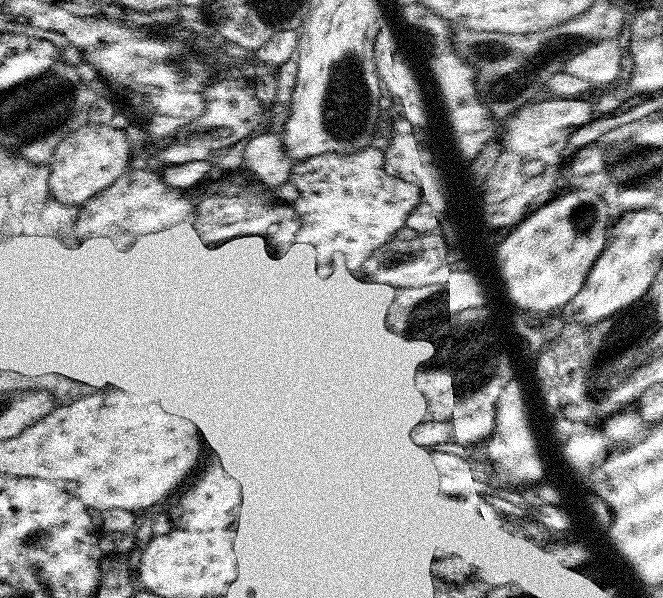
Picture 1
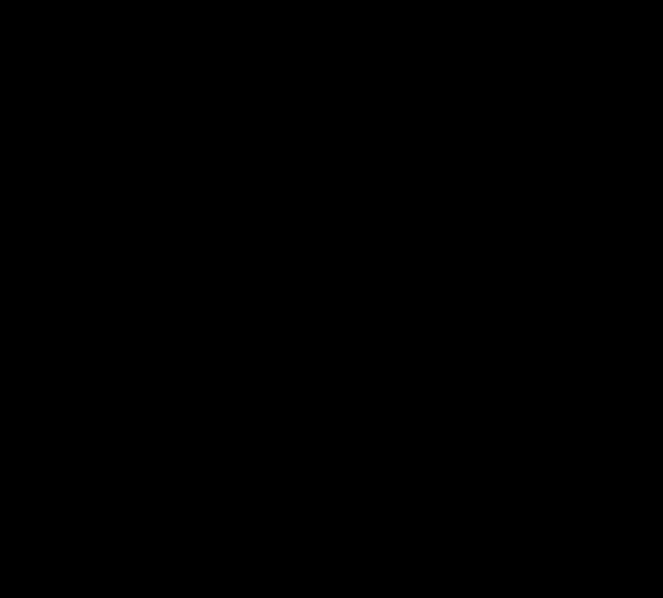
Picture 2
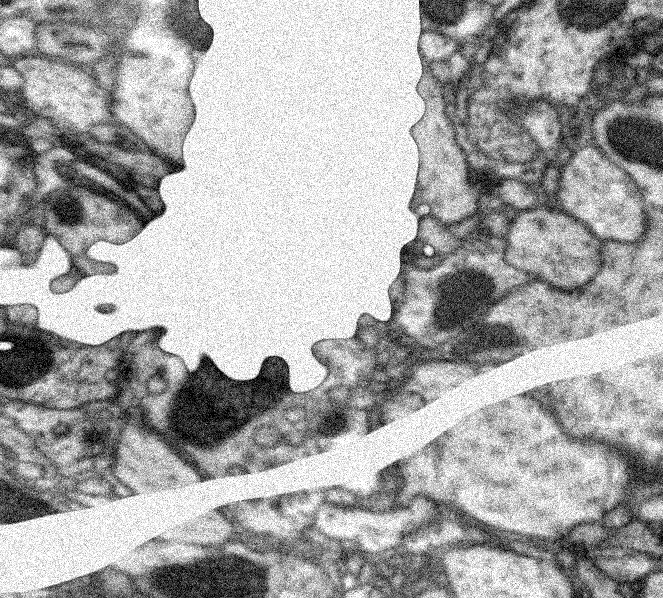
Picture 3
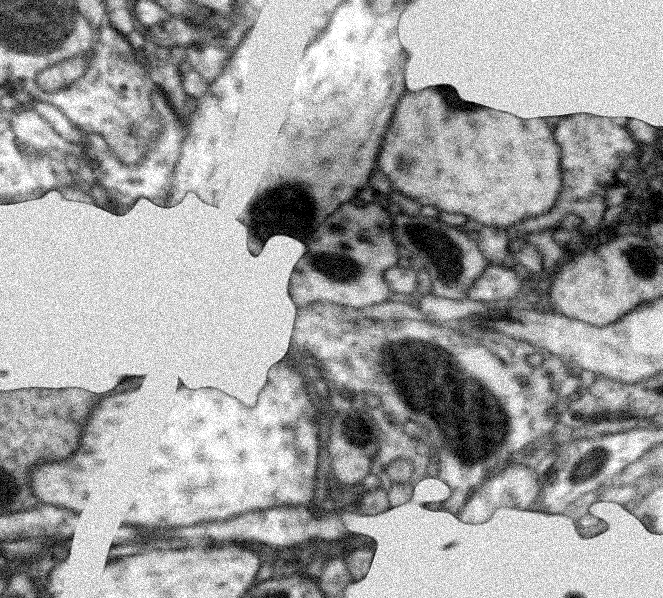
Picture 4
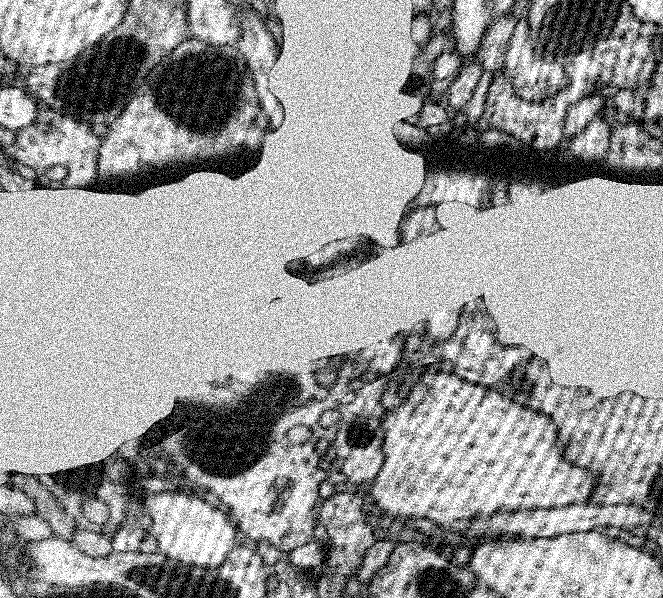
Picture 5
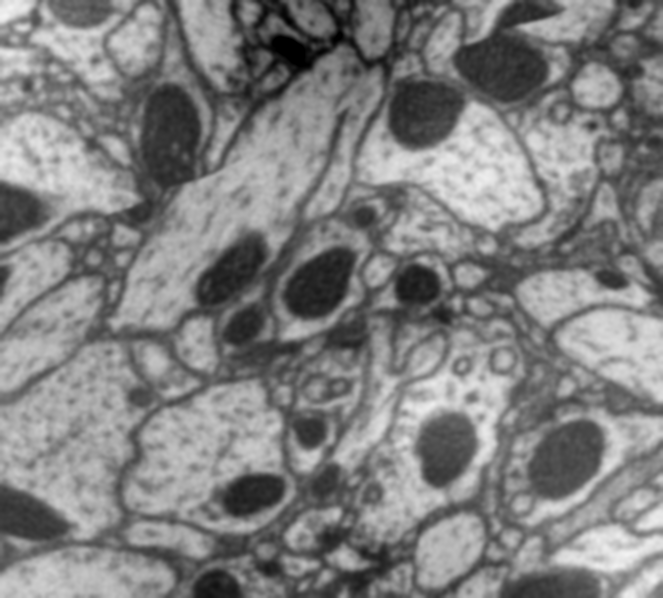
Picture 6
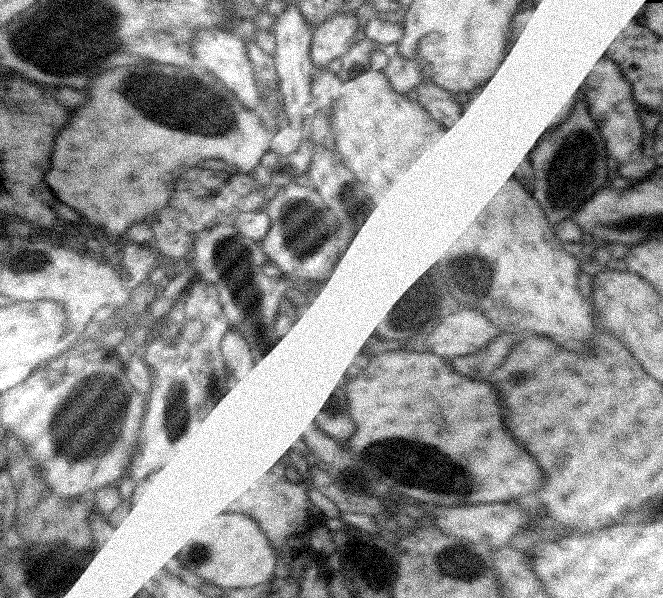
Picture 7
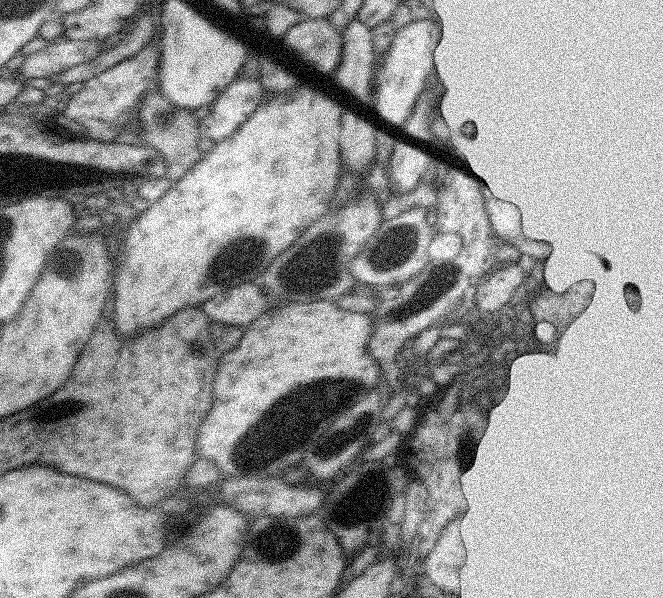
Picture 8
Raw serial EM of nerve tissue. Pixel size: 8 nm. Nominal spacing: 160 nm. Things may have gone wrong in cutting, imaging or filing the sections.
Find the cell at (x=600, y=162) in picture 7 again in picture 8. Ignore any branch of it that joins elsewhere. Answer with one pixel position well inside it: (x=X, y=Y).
(x=170, y=131)

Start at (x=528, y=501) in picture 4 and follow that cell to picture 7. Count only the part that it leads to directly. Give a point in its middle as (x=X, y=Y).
(x=228, y=550)

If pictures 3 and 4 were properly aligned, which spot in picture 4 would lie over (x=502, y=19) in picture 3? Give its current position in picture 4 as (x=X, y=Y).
(x=129, y=35)

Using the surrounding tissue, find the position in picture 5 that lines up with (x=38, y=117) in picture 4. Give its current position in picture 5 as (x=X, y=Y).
(x=586, y=126)

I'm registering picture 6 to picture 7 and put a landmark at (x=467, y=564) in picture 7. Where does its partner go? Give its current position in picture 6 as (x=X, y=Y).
(x=224, y=592)

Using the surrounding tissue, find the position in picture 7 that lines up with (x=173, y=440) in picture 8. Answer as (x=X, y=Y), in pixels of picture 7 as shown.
(x=547, y=475)

